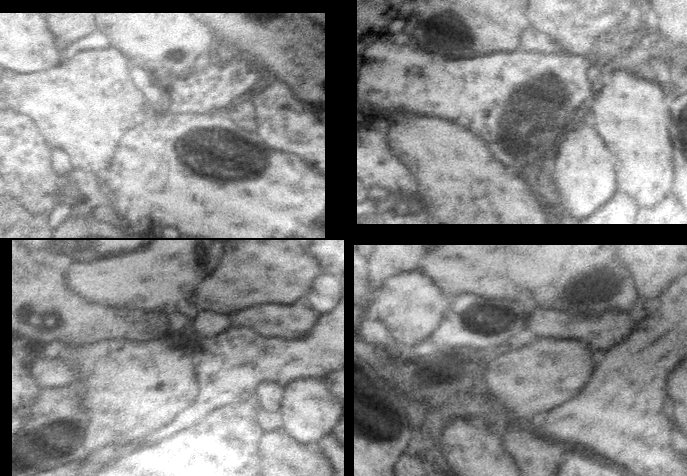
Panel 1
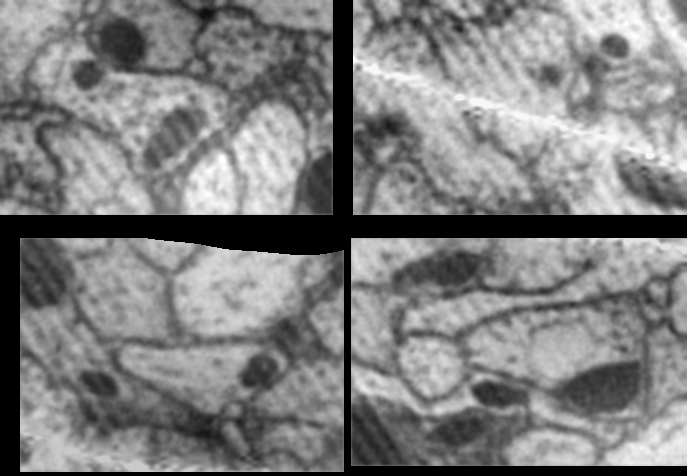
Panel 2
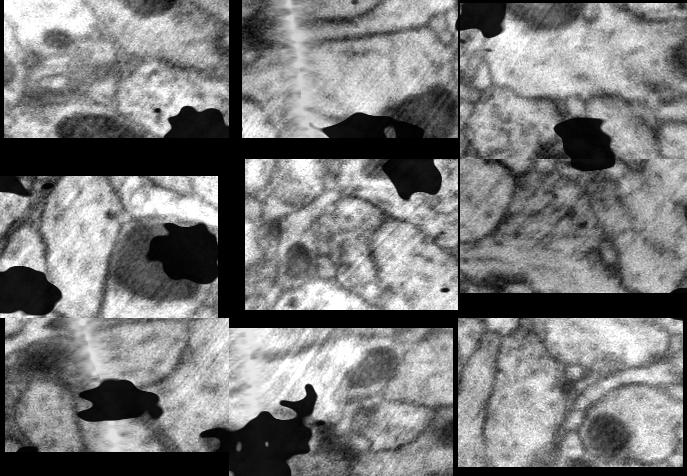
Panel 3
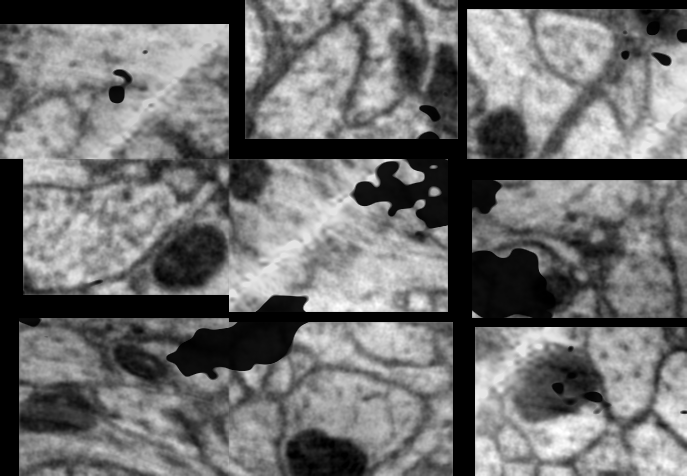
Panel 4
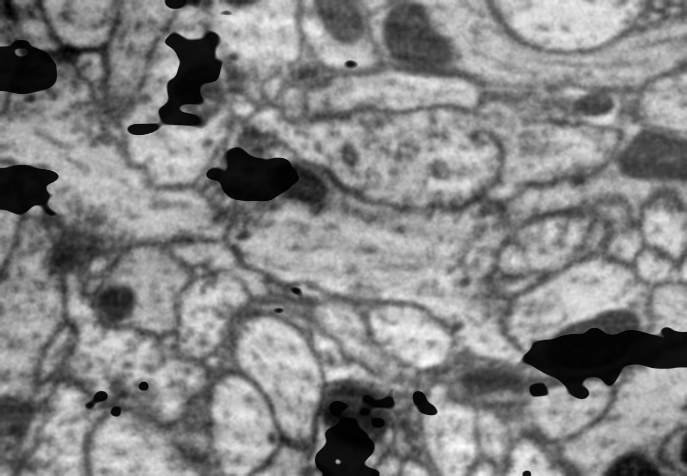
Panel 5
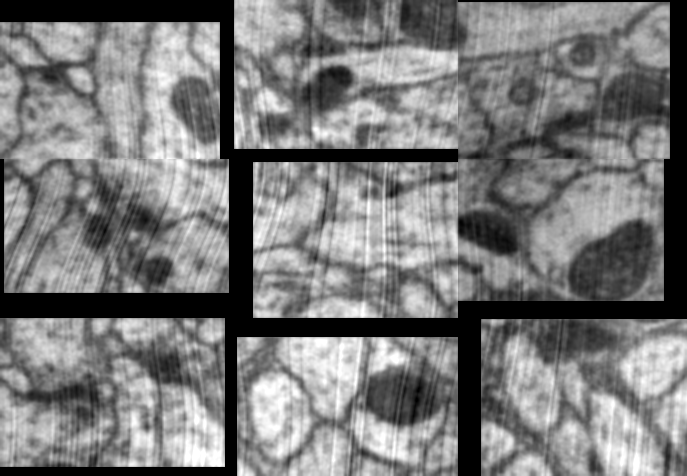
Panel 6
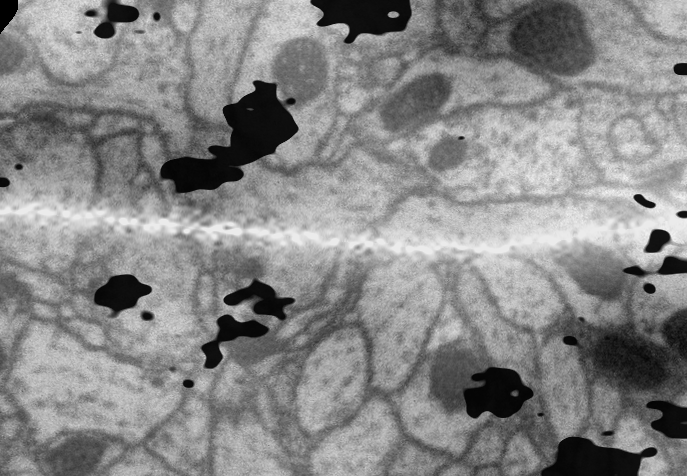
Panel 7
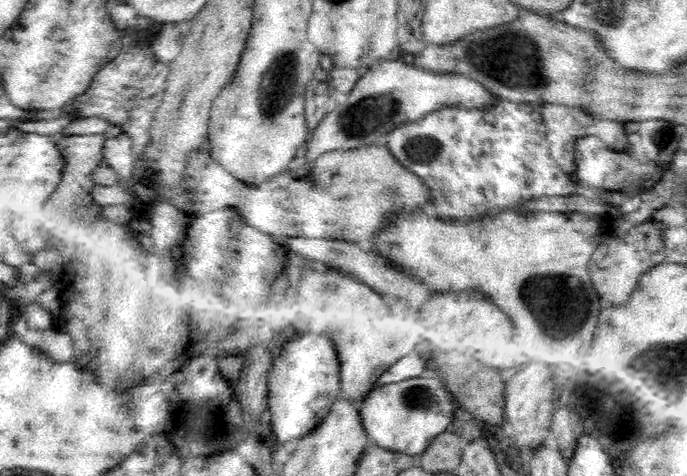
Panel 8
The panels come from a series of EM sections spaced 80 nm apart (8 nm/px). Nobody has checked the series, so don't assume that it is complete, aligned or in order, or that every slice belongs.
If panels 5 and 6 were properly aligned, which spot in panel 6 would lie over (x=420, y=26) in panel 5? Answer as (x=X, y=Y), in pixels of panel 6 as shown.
(x=443, y=4)

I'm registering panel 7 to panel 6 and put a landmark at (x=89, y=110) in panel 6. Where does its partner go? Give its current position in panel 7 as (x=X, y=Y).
(x=184, y=49)

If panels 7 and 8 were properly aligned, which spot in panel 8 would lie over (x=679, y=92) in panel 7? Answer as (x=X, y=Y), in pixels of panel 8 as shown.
(x=639, y=122)

